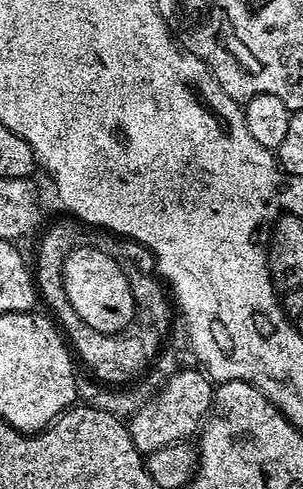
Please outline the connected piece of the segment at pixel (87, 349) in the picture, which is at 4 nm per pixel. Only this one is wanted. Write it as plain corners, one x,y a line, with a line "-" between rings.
52,231
48,239
38,239
35,246
34,282
39,298
49,307
47,310
54,316
55,322
66,332
75,354
79,358
81,355
92,366
91,374
105,384
128,385
140,379
156,362
156,356
162,348
159,337
152,331
139,331
139,326
136,325
114,335
90,329
90,325
86,325
86,321
82,321
82,317
78,317
78,313
74,313
74,309
69,305
62,279
56,279
56,231

